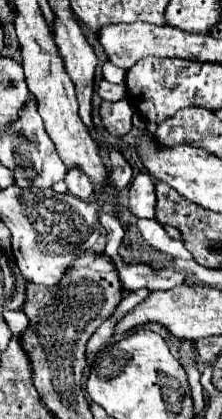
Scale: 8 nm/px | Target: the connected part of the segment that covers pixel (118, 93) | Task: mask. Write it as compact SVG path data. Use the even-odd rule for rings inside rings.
M101 80L101 84L99 84L99 96L101 96L103 100L111 100L111 102L123 100L123 98L127 98L127 88L125 88L125 86L111 84L111 82L107 82L107 80Z

